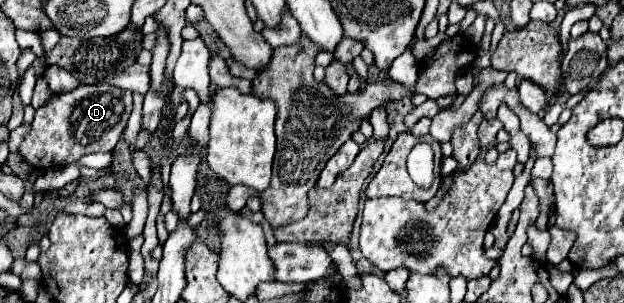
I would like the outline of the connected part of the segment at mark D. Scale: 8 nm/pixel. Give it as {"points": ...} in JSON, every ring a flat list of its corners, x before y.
{"points":[[100,83,100,85,82,85,70,93,56,95,48,105,36,111,36,117,30,125,30,131,24,135,18,151,34,169,64,167,76,163,88,153,110,153,122,131,126,129,128,117,132,113,132,93]]}

